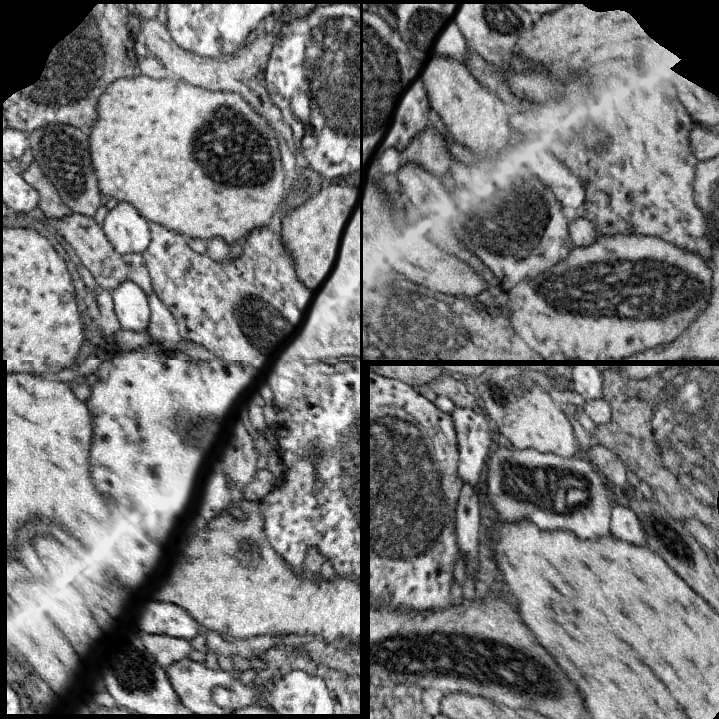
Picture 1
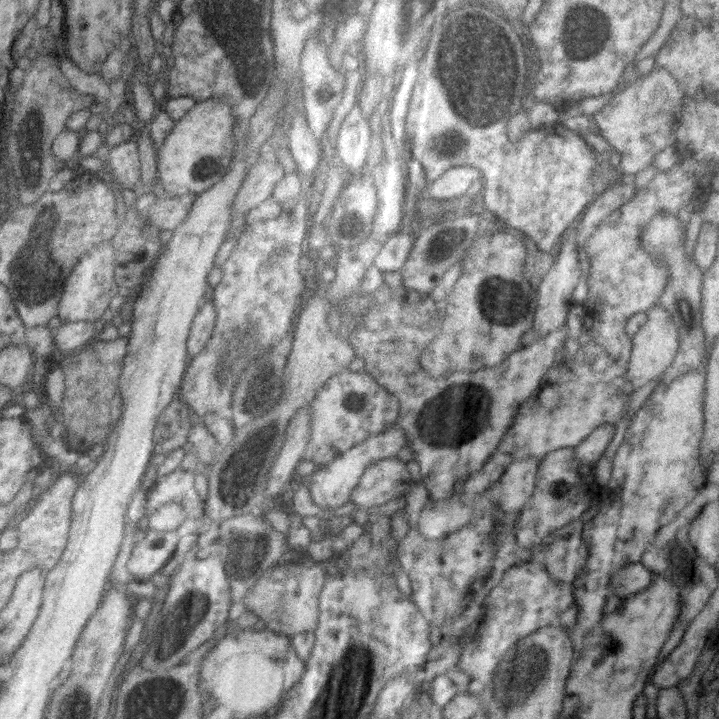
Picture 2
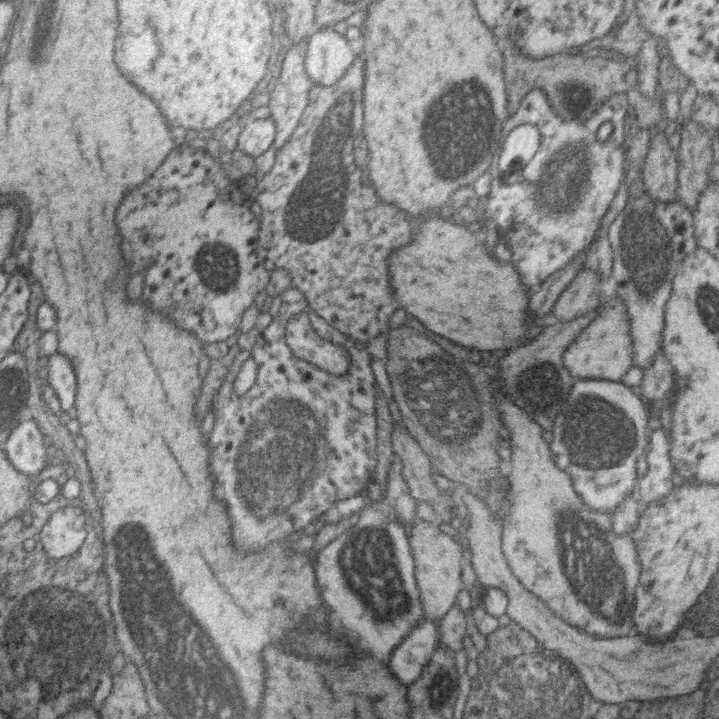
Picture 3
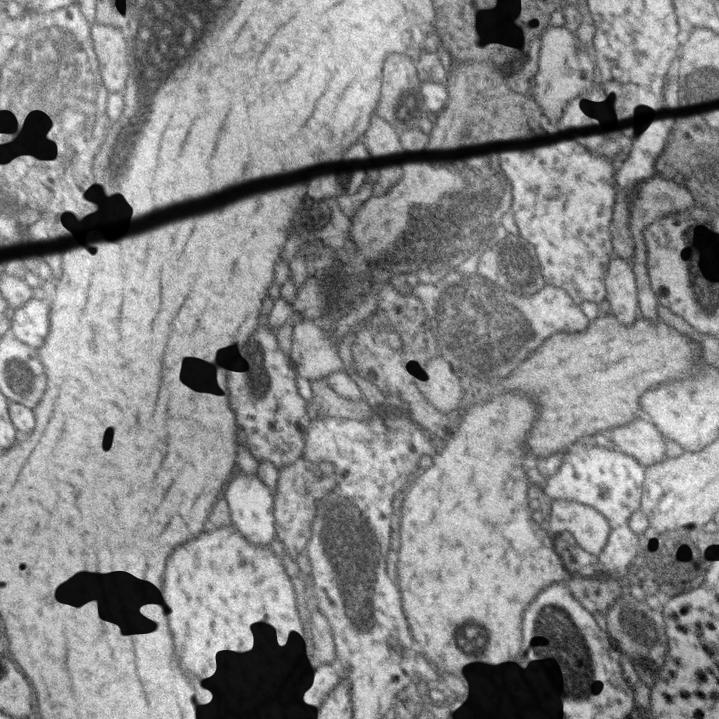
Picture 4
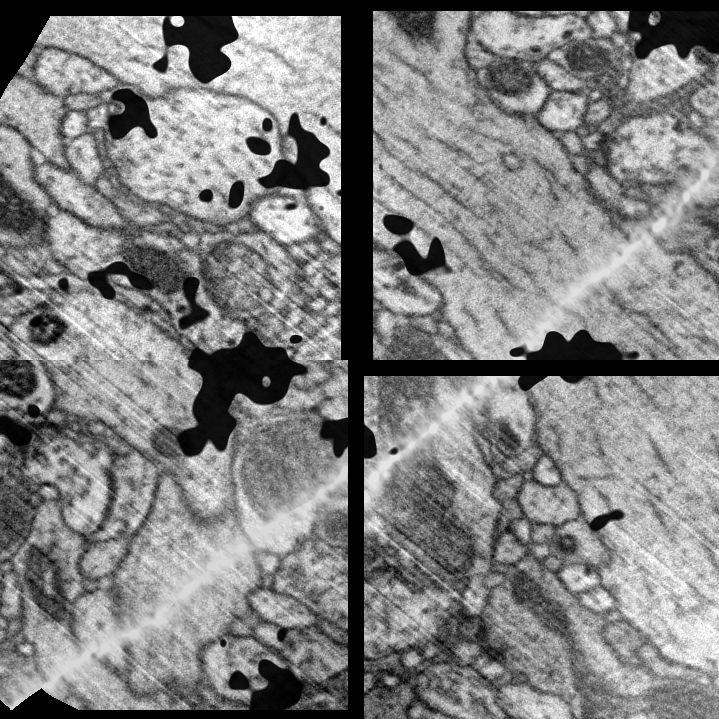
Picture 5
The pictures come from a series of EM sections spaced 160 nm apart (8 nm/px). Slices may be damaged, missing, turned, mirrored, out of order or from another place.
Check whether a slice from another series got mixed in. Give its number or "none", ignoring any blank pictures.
2

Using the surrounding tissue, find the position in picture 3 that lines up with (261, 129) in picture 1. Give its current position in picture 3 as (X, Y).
(480, 123)

